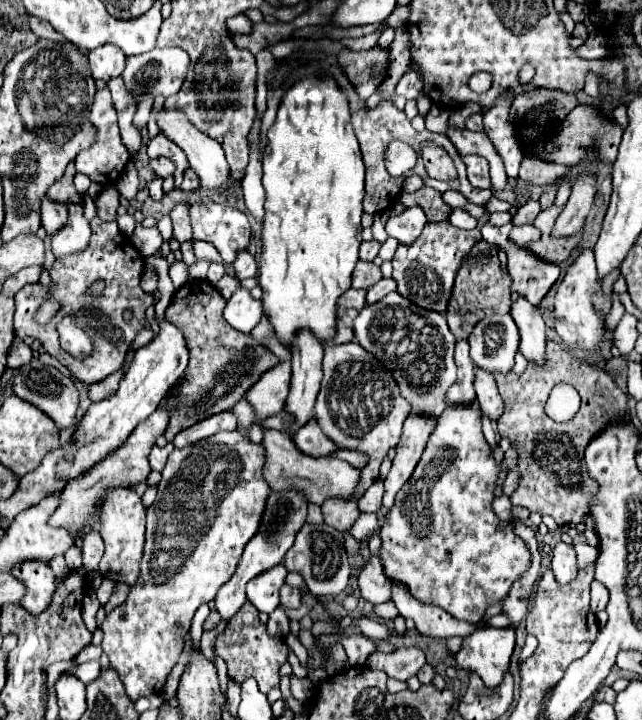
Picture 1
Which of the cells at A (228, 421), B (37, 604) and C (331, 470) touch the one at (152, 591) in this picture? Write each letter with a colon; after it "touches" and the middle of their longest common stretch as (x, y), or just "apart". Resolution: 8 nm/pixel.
A: touches (206, 438)
B: apart
C: touches (262, 467)

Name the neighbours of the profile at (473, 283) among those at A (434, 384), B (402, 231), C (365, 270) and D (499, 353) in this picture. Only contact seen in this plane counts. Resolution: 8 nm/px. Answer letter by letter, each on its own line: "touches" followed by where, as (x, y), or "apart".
A: touches (445, 319)
B: apart
C: apart
D: touches (482, 320)

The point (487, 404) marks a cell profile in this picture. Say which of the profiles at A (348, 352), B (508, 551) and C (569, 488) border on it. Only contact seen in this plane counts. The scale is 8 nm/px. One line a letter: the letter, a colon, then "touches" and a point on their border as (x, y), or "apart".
A: apart
B: touches (478, 405)
C: touches (500, 395)

